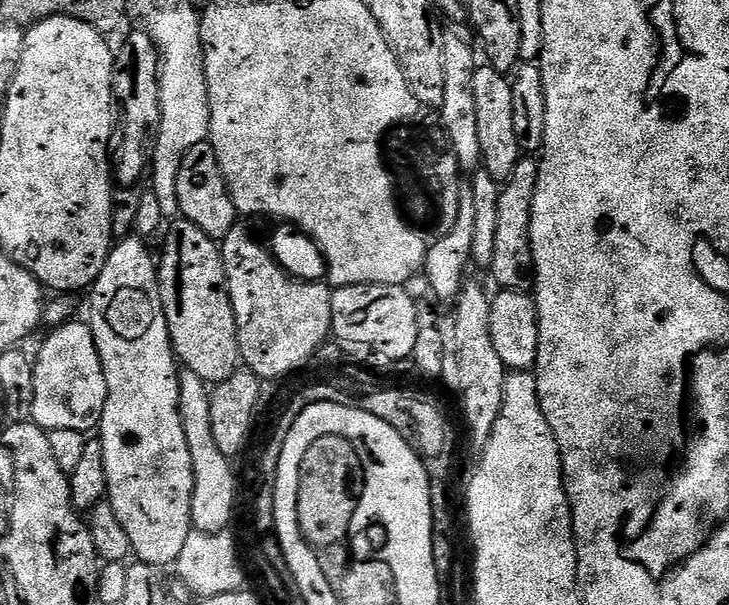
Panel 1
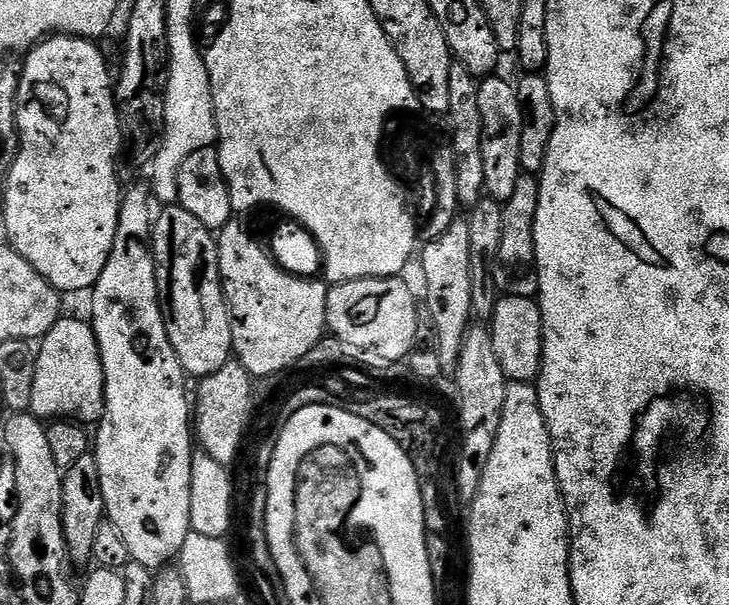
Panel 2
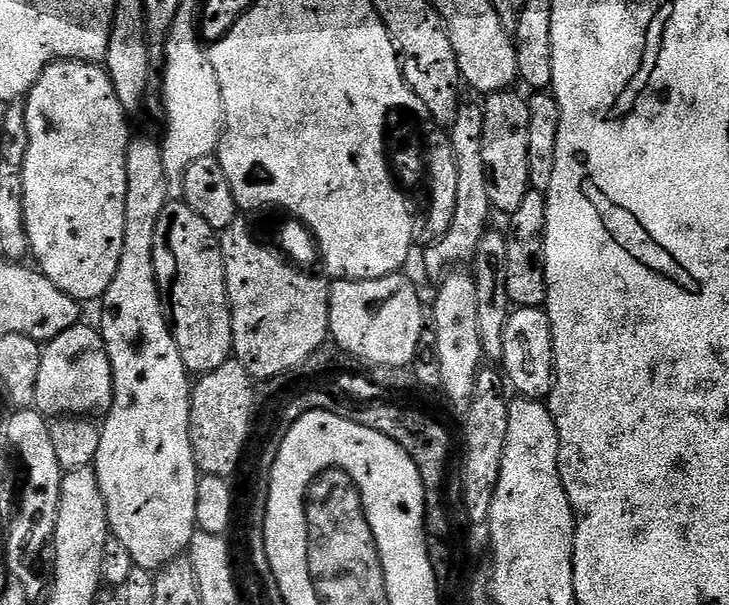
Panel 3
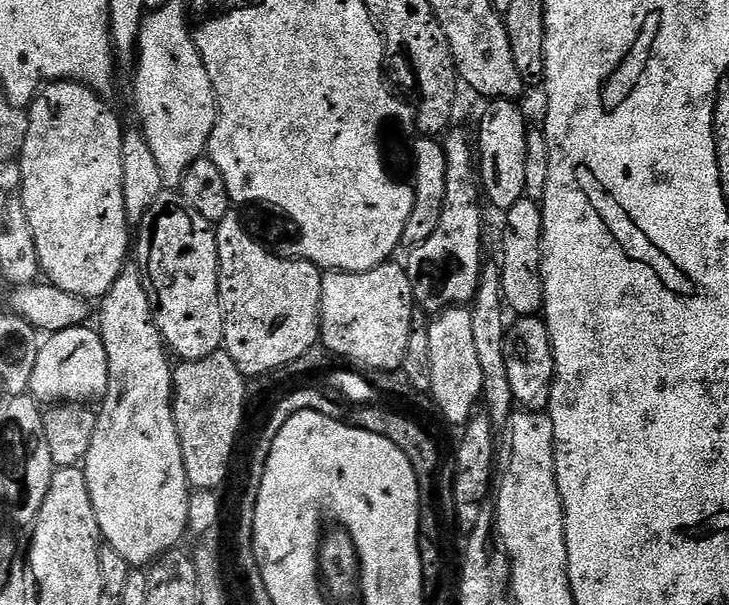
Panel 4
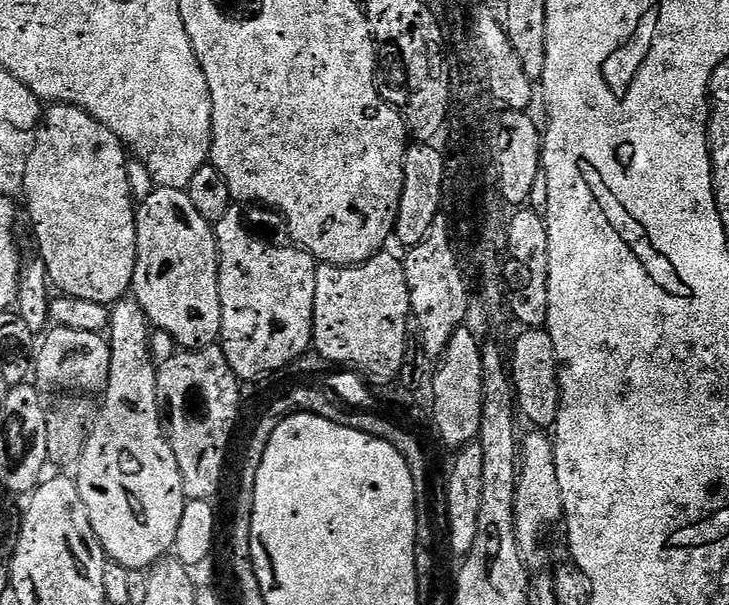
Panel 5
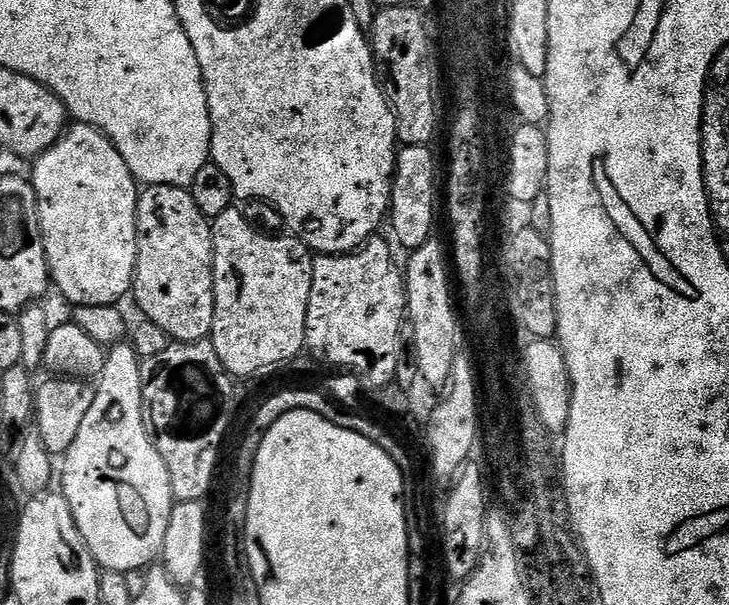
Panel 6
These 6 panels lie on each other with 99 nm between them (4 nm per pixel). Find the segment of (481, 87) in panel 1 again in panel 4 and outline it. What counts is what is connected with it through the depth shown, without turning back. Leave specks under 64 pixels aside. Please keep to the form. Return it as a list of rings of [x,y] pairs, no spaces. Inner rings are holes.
[[[493,100],[487,105],[480,120],[480,148],[478,144],[478,180],[483,195],[499,210],[507,210],[514,202],[525,199],[526,142],[530,124],[524,121],[519,103],[511,100]]]

